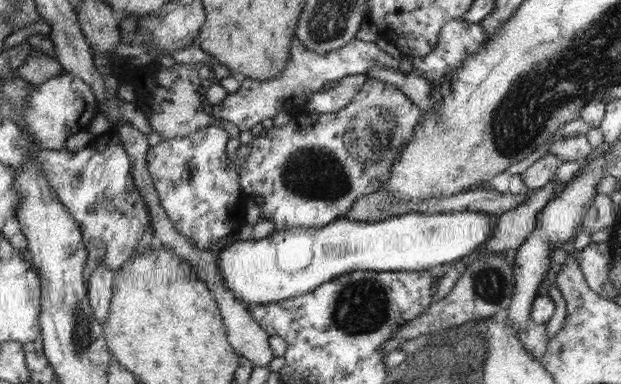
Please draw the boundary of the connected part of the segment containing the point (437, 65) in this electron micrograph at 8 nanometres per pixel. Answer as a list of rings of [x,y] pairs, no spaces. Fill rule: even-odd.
[[[458,19],[445,23],[437,40],[438,45],[428,55],[414,59],[412,69],[434,83],[442,83],[465,57],[479,50],[487,37],[479,23]]]

